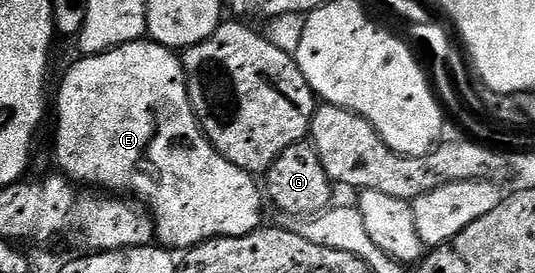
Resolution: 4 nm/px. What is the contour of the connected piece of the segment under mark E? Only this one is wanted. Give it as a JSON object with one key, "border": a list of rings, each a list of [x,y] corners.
{"border":[[[140,40],[78,60],[80,62],[68,68],[59,86],[55,158],[59,161],[58,169],[66,177],[87,188],[126,192],[142,202],[155,219],[158,245],[175,252],[186,252],[211,238],[236,238],[260,229],[263,202],[265,206],[260,183],[258,186],[252,175],[225,160],[211,147],[191,107],[180,55],[172,47]]]}

